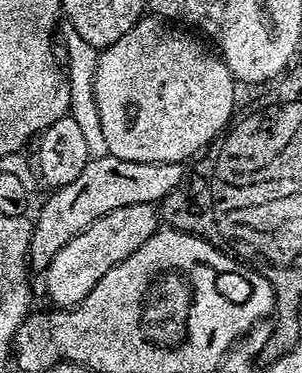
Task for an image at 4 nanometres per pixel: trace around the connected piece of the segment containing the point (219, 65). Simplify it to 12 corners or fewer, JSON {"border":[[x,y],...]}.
{"border":[[142,17],[98,56],[109,154],[184,162],[234,114],[192,34]]}

